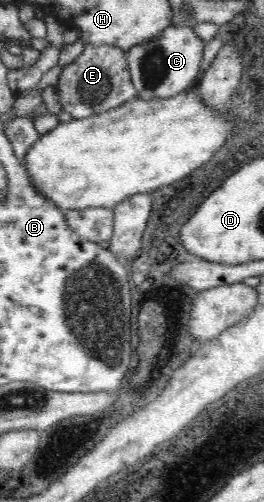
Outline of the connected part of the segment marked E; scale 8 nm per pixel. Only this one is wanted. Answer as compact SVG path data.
M85 44L81 55L67 64L56 84L62 110L73 118L89 118L110 111L138 97L127 54L113 45Z

